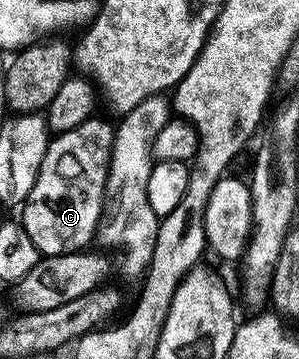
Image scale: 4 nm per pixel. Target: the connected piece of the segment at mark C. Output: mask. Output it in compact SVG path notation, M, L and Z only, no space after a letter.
M95 117L80 121L69 132L54 135L48 141L37 180L21 207L23 227L29 232L29 240L37 244L40 255L74 254L96 237L115 132L112 123Z

